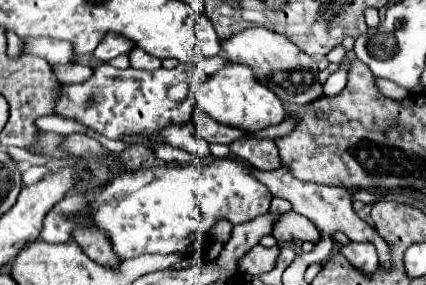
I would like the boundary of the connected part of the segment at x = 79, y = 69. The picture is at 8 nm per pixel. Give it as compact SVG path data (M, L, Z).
M51 63L51 69L55 73L55 77L59 81L65 81L65 83L77 83L77 81L85 81L85 77L89 77L91 73L91 67L85 67L85 65L53 65Z

